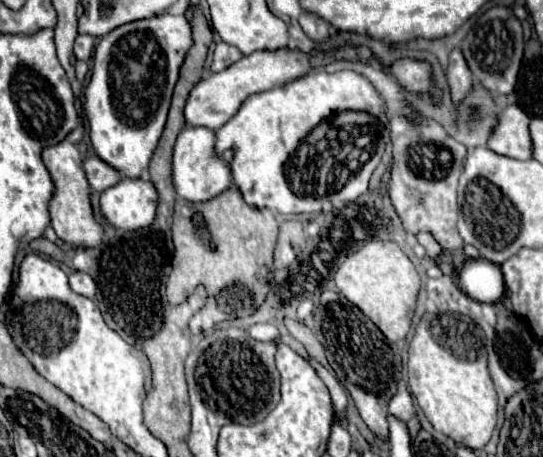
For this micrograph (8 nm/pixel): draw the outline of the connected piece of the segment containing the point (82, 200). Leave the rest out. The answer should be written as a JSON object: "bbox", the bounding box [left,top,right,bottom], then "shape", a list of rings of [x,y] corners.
{"bbox":[43,128,103,248],"shape":[[[77,128],[73,132],[69,132],[65,136],[65,140],[61,140],[55,146],[49,146],[43,150],[43,164],[47,166],[51,180],[55,184],[53,196],[49,200],[49,216],[51,216],[51,226],[55,230],[55,234],[65,240],[71,242],[75,246],[83,246],[83,248],[91,248],[97,246],[101,242],[103,230],[101,226],[95,222],[93,212],[91,212],[91,202],[89,202],[89,184],[87,178],[83,176],[83,168],[81,168],[81,156],[77,150],[79,140],[83,138],[83,128]]]}

